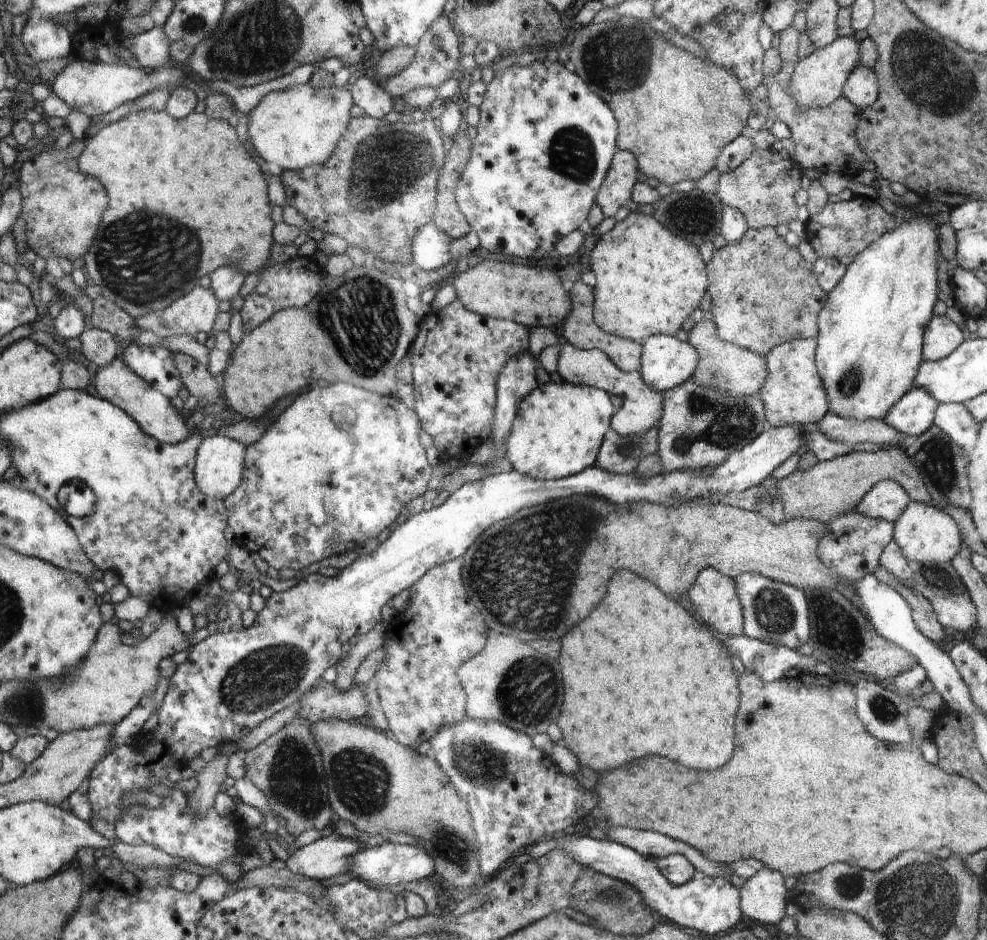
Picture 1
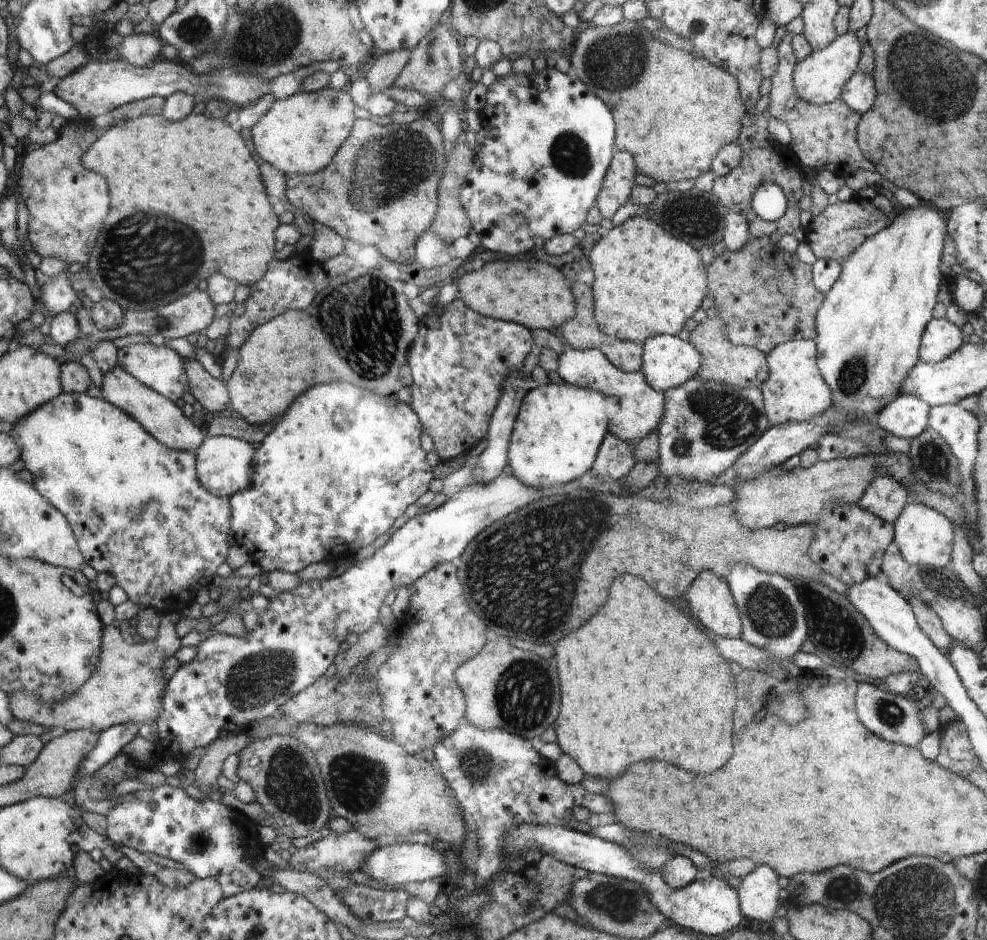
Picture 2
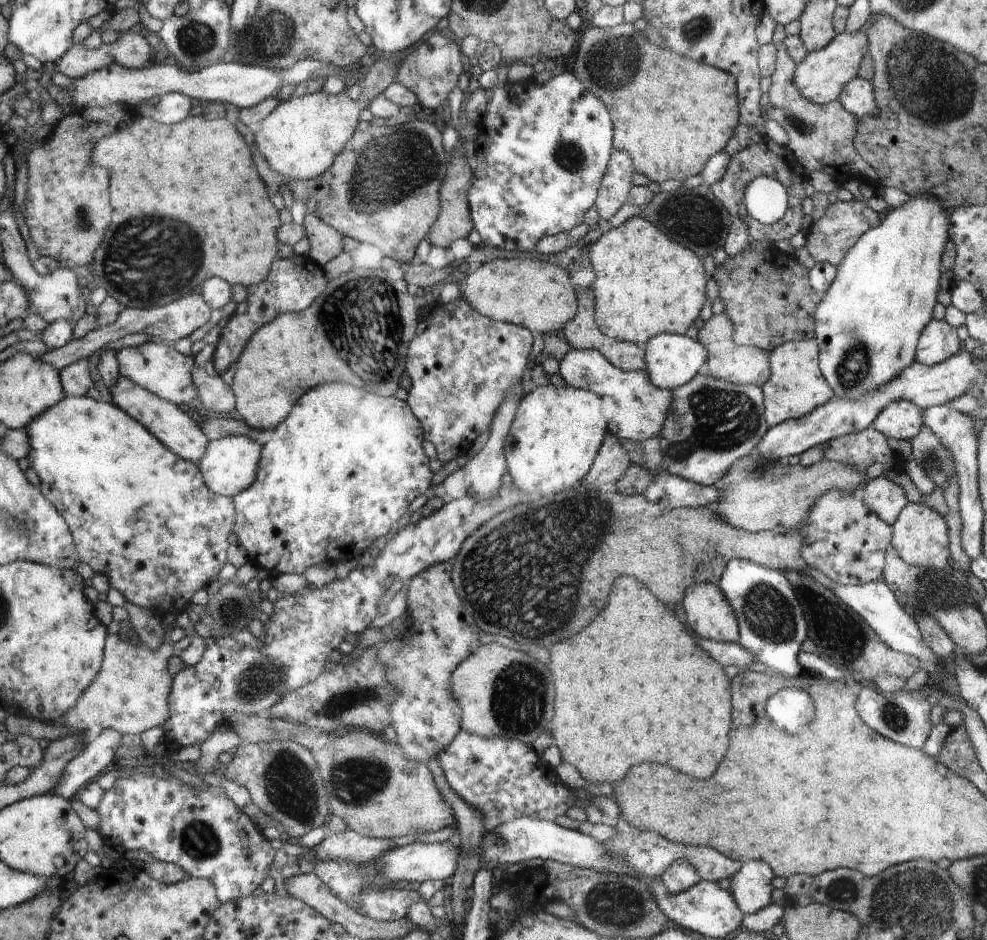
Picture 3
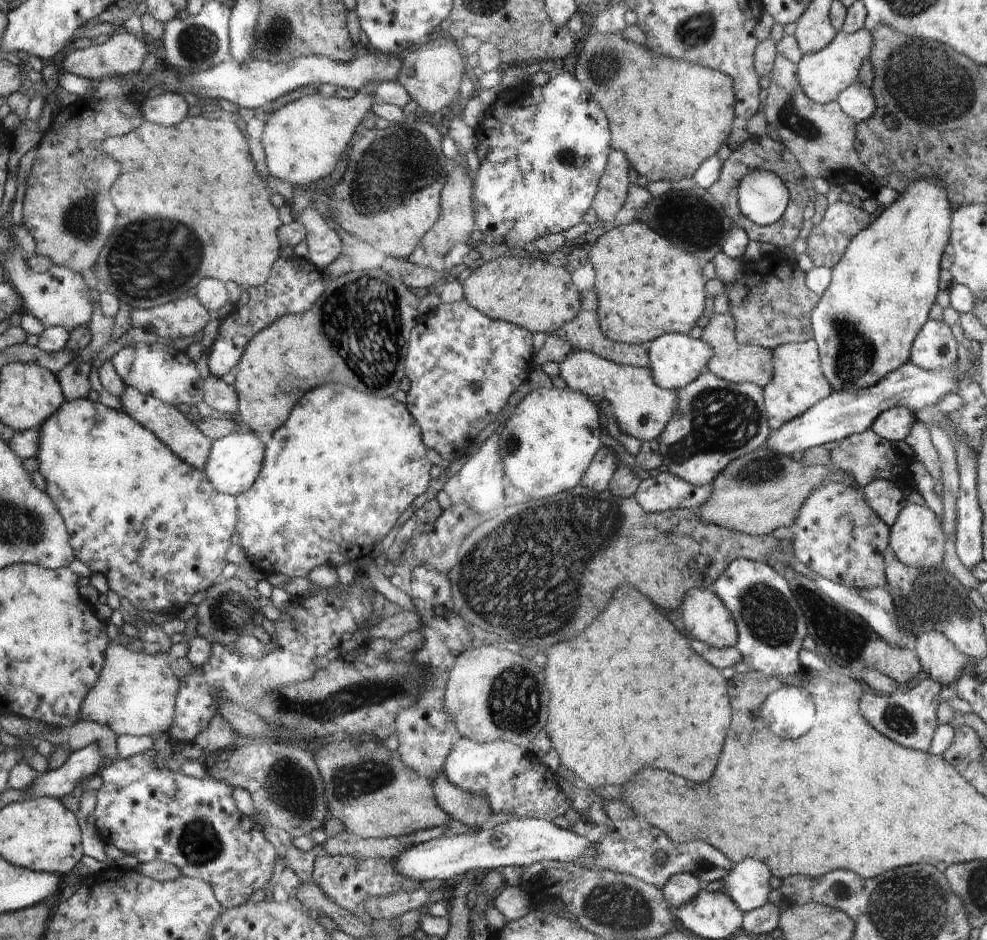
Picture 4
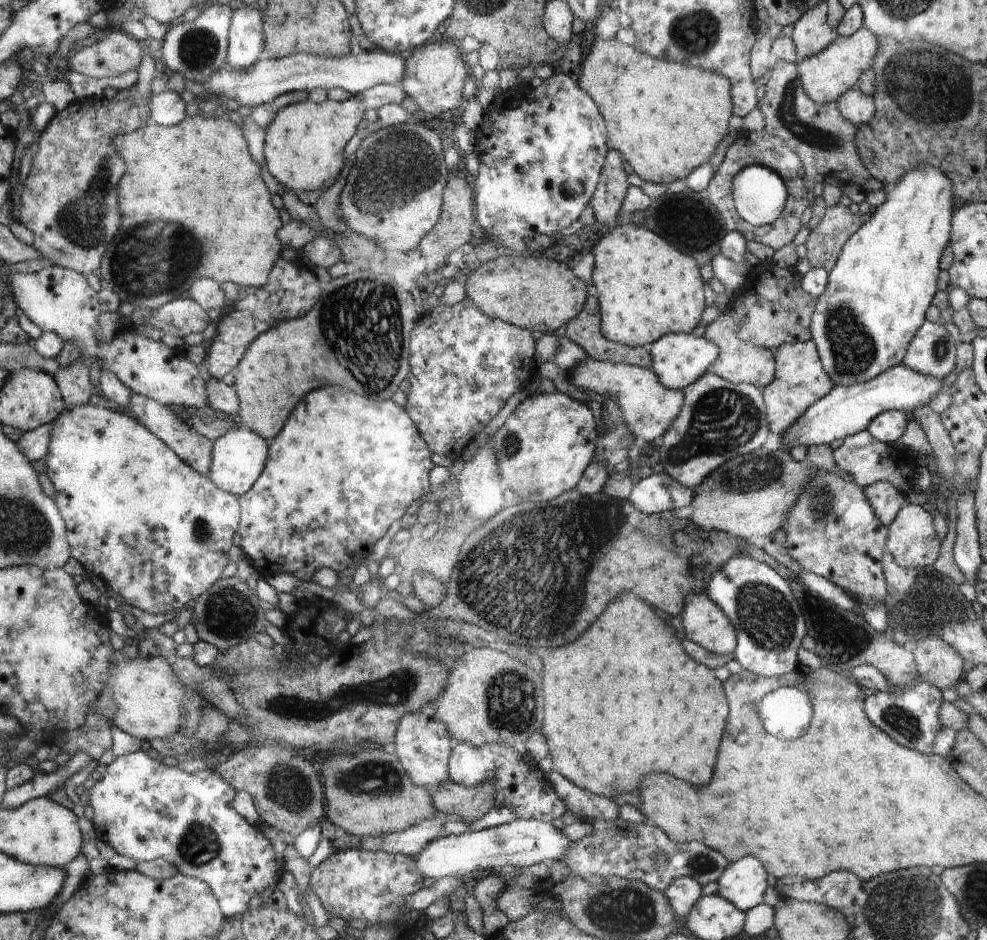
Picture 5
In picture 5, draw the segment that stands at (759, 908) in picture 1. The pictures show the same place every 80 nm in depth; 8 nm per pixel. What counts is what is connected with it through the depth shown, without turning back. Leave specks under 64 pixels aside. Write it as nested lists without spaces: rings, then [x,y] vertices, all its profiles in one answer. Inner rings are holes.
[[[752,856],[732,862],[732,866],[729,864],[716,882],[718,882],[716,894],[744,911],[750,911],[762,905],[764,890],[768,888],[766,870]]]

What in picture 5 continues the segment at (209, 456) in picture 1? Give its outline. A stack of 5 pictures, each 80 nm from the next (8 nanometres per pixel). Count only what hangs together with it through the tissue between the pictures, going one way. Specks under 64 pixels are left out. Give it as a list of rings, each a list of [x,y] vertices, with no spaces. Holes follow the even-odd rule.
[[[237,425],[236,428],[230,429],[214,441],[214,454],[208,477],[219,489],[232,492],[236,496],[244,495],[251,490],[254,482],[262,474],[267,452],[268,444],[259,433],[255,433],[248,426]]]

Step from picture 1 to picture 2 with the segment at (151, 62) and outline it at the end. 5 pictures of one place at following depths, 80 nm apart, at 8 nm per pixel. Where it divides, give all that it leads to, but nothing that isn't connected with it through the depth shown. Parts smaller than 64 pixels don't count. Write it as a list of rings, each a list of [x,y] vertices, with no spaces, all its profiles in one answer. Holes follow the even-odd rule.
[[[135,33],[124,37],[122,44],[117,48],[122,60],[136,65],[148,67],[154,62],[162,50],[162,42],[156,38],[156,34]]]

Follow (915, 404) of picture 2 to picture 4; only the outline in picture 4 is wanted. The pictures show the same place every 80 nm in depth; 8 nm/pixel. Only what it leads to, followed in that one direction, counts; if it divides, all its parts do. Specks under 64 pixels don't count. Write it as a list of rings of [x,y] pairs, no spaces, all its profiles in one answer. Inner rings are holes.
[[[903,406],[892,407],[878,416],[870,430],[890,442],[906,440],[916,420],[918,417],[911,409]]]

